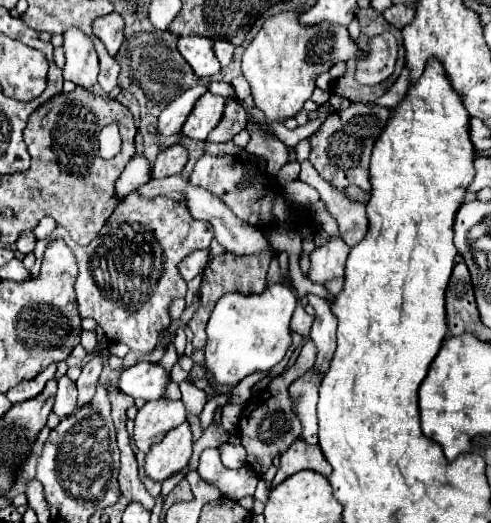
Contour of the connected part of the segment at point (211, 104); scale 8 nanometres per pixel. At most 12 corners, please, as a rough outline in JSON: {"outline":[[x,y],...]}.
{"outline":[[204,93],[182,133],[206,141],[224,111],[224,97]]}

